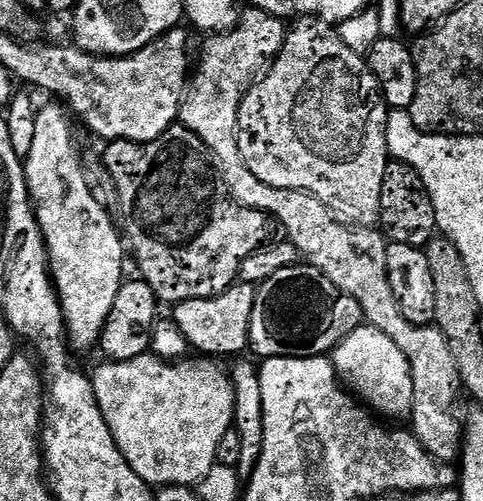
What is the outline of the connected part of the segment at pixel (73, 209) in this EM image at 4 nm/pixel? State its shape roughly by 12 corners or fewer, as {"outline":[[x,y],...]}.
{"outline":[[33,116],[27,191],[76,352],[98,344],[125,243],[72,116]]}

